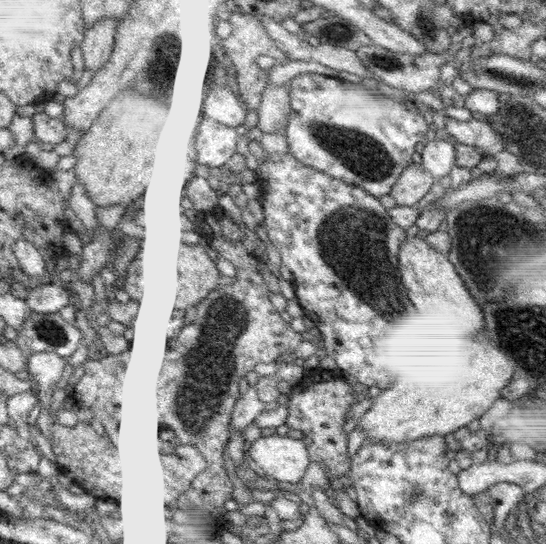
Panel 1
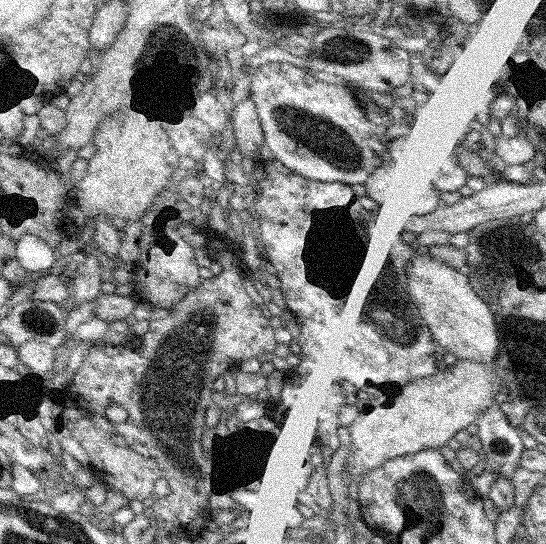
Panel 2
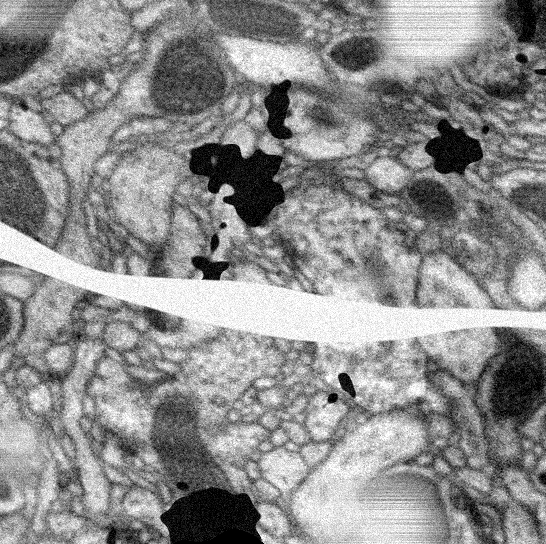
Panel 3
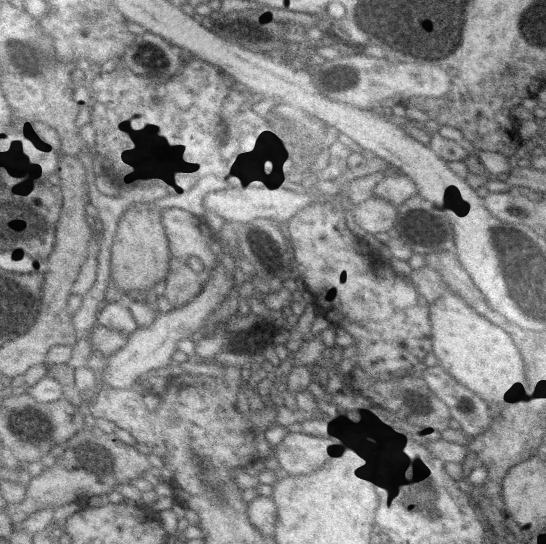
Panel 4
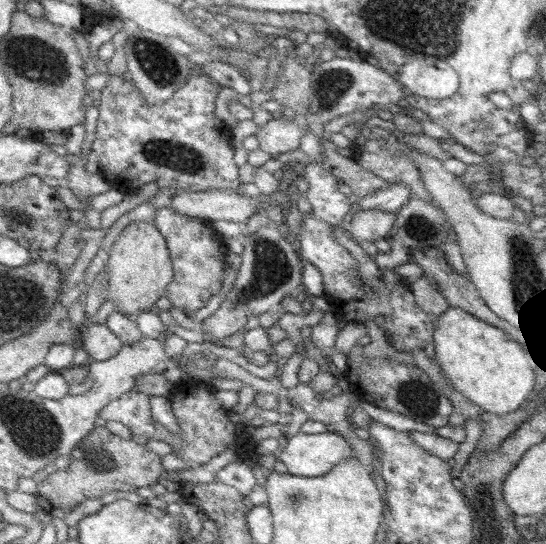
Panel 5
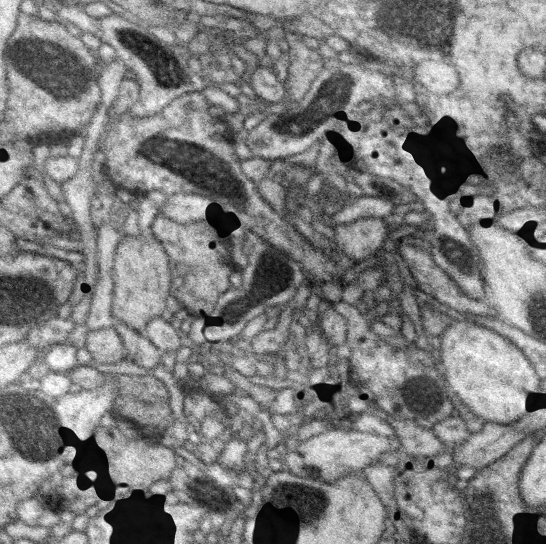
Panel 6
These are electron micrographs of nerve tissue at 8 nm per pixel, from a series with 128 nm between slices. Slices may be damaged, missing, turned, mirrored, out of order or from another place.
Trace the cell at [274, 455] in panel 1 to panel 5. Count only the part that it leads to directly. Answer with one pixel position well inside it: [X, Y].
[305, 455]

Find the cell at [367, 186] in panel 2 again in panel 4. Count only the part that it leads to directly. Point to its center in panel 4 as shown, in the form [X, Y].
[375, 215]

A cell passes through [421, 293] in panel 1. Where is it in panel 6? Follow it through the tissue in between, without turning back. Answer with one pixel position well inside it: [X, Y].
[494, 381]

